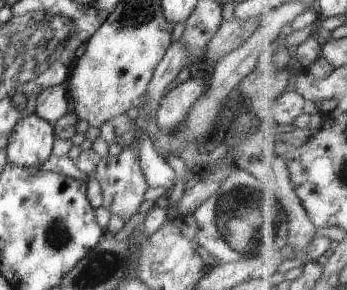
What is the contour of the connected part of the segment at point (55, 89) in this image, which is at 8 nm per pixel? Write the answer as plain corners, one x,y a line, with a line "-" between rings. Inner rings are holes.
55,84
39,92
33,113
53,125
69,109
65,84

